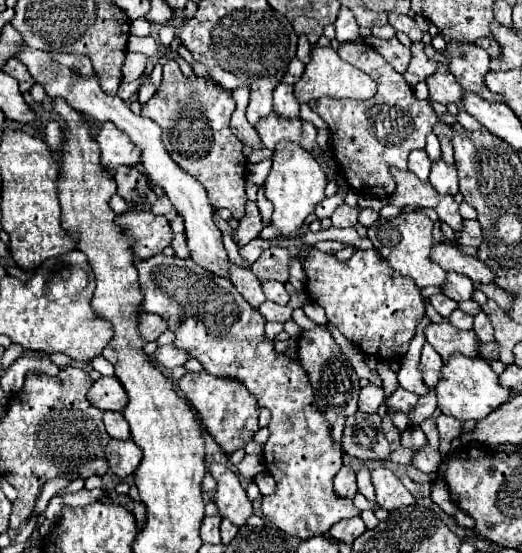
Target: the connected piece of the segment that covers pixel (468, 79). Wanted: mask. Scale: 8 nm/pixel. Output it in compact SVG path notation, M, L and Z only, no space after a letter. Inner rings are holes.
M455 40L447 44L449 72L457 78L463 90L473 92L489 102L505 102L501 94L491 92L485 86L485 74L489 72L489 54L475 44L457 44Z

